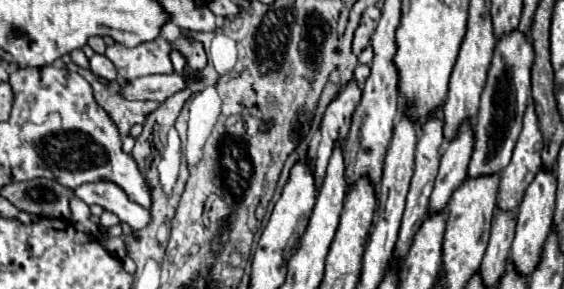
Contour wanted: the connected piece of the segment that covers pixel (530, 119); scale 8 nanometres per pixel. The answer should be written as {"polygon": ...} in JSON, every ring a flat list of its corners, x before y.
{"polygon":[[534,103,528,105,524,115,524,129,516,141,510,165,500,173,498,185,498,209,514,211,520,207,524,191,534,181,542,167,542,133,538,129,538,117,534,113]]}

